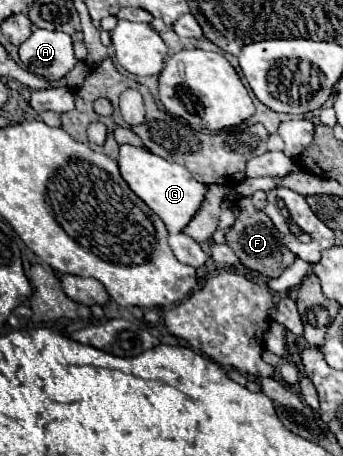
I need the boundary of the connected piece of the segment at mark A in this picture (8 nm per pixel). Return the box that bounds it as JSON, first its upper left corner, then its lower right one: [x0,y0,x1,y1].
[19,28,77,82]

